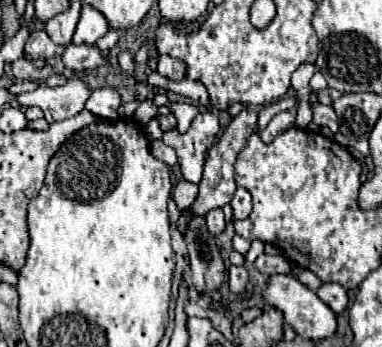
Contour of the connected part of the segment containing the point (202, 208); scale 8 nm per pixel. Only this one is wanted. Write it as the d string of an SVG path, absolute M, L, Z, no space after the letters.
M243 108L231 122L229 126L223 130L221 138L209 148L207 152L207 160L205 160L205 168L203 168L203 180L199 182L199 196L197 200L193 202L191 210L195 214L207 214L209 210L213 208L223 208L225 204L231 202L233 198L233 192L235 192L235 170L233 170L233 164L239 156L239 152L245 148L247 140L251 134L257 132L257 112L255 110L249 110L249 108Z

